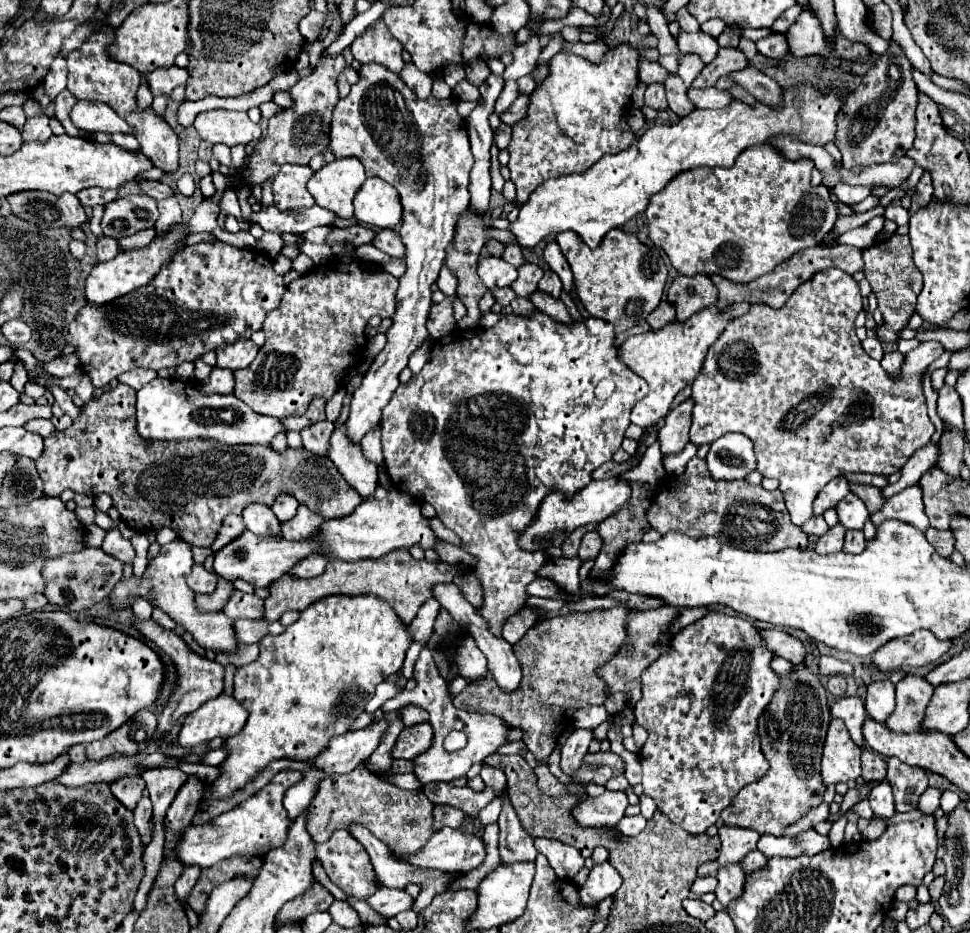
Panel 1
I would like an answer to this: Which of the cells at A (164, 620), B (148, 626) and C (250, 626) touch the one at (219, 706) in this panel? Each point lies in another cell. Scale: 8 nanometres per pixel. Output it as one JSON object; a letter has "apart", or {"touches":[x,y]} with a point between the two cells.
{"A":"apart","B":{"touches":[201,705]},"C":"apart"}

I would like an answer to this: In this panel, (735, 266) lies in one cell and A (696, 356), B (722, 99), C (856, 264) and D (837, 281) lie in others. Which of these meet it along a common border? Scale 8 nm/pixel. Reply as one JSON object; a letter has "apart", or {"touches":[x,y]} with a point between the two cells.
{"A":"apart","B":"apart","C":{"touches":[764,273]},"D":"apart"}

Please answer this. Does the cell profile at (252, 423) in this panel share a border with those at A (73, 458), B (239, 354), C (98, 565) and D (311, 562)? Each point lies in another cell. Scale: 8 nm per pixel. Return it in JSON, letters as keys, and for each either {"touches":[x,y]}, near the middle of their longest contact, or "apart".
{"A":{"touches":[190,439]},"B":"apart","C":"apart","D":"apart"}

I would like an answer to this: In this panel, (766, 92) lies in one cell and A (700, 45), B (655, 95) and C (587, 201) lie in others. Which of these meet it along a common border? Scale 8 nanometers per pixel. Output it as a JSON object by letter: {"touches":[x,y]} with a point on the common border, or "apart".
{"A":"apart","B":"apart","C":{"touches":[767,104]}}

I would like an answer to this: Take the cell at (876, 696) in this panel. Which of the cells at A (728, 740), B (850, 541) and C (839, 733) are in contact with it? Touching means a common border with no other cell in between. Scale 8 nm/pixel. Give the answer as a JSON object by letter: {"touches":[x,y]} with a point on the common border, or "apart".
{"A":"apart","B":"apart","C":"apart"}

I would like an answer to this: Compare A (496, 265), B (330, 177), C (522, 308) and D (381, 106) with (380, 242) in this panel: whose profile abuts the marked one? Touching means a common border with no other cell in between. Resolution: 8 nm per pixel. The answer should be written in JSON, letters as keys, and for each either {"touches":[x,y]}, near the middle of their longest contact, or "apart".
{"A":"apart","B":"apart","C":"apart","D":{"touches":[403,243]}}

